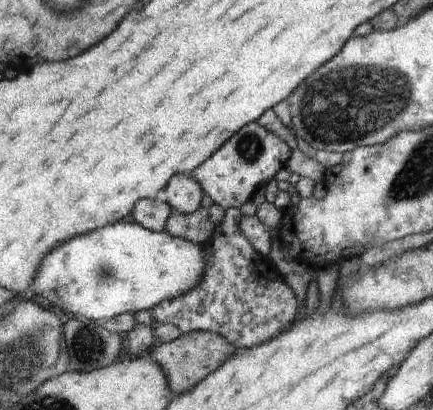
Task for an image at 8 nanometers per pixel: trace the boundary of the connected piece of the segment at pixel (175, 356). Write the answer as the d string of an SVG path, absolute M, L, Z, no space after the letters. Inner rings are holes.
M194 331L181 333L178 340L169 343L157 342L150 350L150 357L160 364L164 376L168 376L168 386L174 394L184 394L190 388L194 388L202 378L206 378L210 372L214 372L226 358L230 358L236 352L228 340L220 334L210 331Z

